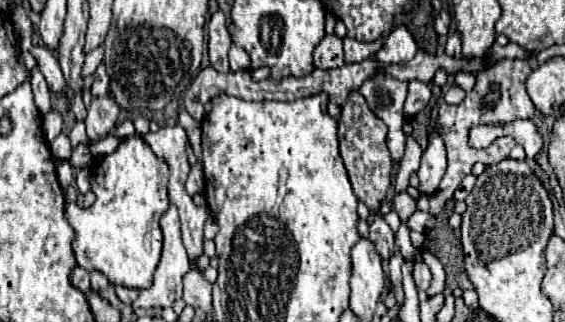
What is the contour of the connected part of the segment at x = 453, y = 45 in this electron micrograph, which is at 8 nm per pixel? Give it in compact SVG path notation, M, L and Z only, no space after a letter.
M453 32L451 36L449 36L449 40L447 40L447 56L451 56L451 58L463 58L461 56L461 38L459 38L459 34L457 32Z

